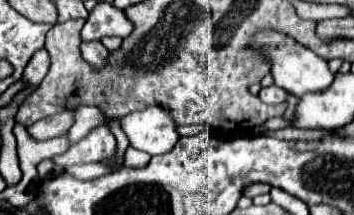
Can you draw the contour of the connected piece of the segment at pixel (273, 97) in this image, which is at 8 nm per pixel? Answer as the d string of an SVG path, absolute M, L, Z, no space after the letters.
M271 85L271 87L263 87L261 93L259 93L259 99L267 105L277 105L277 103L283 103L287 99L287 91L285 89L279 89L277 85Z

